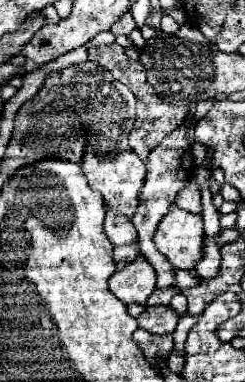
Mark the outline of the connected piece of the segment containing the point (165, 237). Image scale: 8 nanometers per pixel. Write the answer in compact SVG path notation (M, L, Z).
M171 205L159 221L153 243L177 269L193 269L203 249L203 219Z

